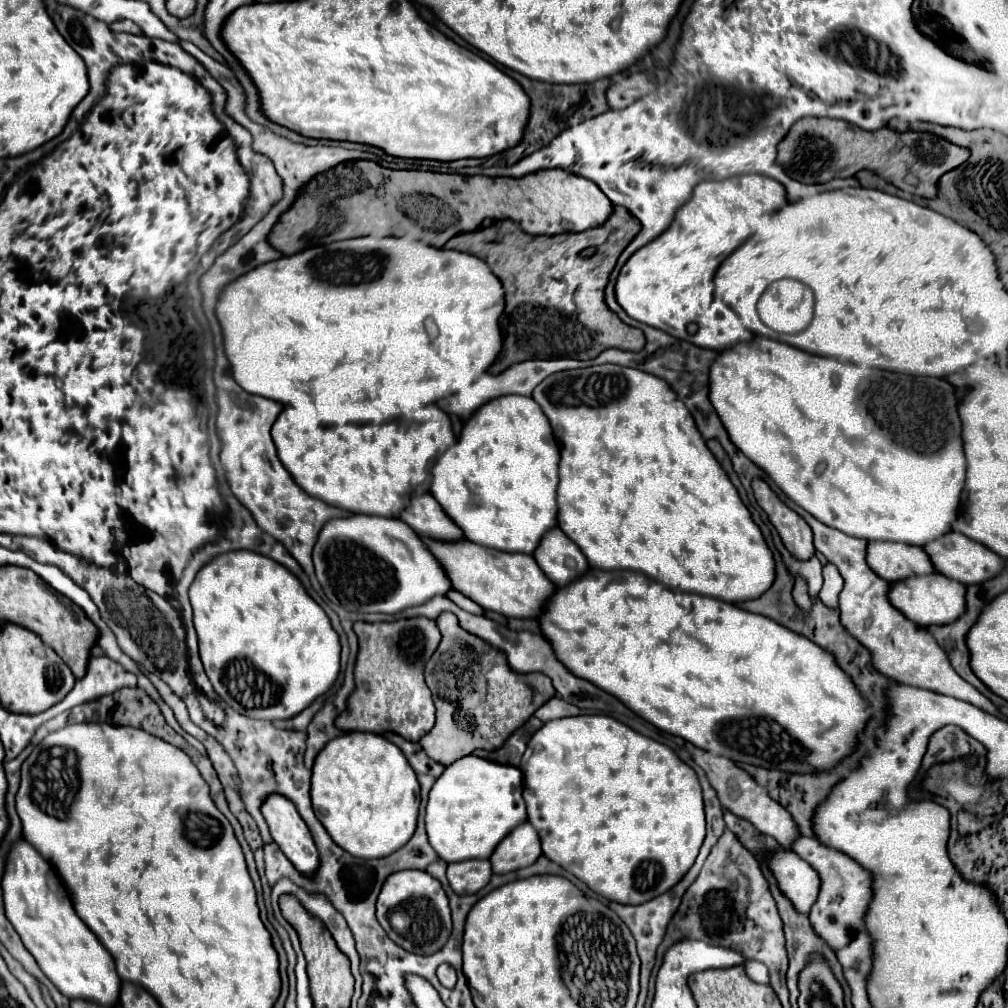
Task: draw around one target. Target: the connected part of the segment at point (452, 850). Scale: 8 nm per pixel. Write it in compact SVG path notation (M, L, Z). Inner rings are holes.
M464 756L446 766L434 782L426 806L428 842L444 862L490 858L498 842L526 818L522 772L478 756ZM462 822L462 824L460 824Z

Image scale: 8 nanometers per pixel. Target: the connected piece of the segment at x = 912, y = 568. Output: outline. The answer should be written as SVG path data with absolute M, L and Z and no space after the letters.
M868 542L866 562L880 578L888 582L934 572L928 554L924 554L920 546L900 542Z

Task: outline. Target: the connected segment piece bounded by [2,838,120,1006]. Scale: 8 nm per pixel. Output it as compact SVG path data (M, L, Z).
M24 838L16 840L8 852L6 864L4 864L4 876L2 876L2 898L4 898L4 910L6 918L14 926L14 930L20 934L26 950L36 958L40 970L50 978L50 982L68 998L82 998L92 1000L102 1006L114 1006L118 1002L116 994L120 994L120 976L116 974L116 968L112 966L112 956L104 946L100 946L98 938L76 918L76 912L72 910L72 904L68 898L60 898L50 886L48 878L52 874L50 862L46 862L38 850L28 844Z

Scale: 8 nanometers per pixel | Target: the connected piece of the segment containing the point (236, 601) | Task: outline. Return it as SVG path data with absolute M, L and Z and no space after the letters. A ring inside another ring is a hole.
M246 550L226 552L208 562L190 586L200 660L216 694L250 718L284 720L324 694L340 672L340 642L324 610L306 594L300 580L278 562Z

